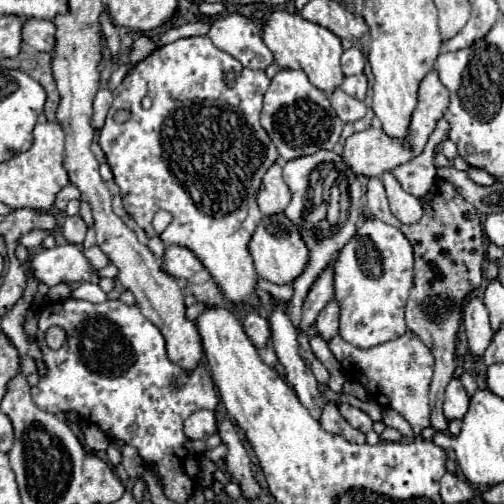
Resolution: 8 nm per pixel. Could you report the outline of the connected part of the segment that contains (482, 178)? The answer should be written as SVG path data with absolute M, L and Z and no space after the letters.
M469 168L467 174L469 174L469 178L471 178L475 184L479 184L479 186L491 186L491 184L495 182L491 174L481 172L481 170L477 170L477 168Z

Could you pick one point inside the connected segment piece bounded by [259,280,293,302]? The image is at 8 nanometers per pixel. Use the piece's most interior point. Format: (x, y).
(283, 292)

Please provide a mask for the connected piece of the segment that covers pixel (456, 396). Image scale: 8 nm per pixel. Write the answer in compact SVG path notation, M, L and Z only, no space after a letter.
M451 378L451 382L445 388L445 398L443 398L443 412L447 420L453 418L463 418L465 412L469 410L469 398L467 392L461 384L461 380Z

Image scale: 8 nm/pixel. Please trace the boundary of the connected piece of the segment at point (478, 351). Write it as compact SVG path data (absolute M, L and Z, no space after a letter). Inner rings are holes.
M471 298L465 302L463 324L465 324L467 338L469 338L467 340L469 354L475 358L481 358L493 338L493 330L489 324L489 312L487 312L483 300Z

